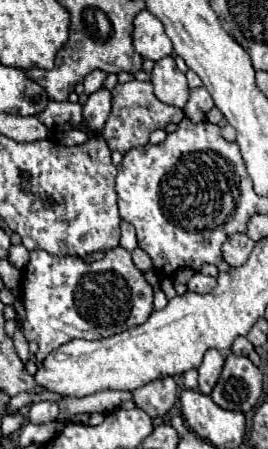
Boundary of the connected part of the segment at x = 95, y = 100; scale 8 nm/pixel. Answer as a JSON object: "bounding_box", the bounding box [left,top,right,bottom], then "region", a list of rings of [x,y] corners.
{"bounding_box":[83,88,113,132],"region":[[[101,88],[97,92],[93,92],[87,100],[87,104],[83,106],[83,118],[85,118],[85,126],[93,132],[99,132],[105,124],[105,120],[109,118],[113,106],[113,94],[107,88]]]}

